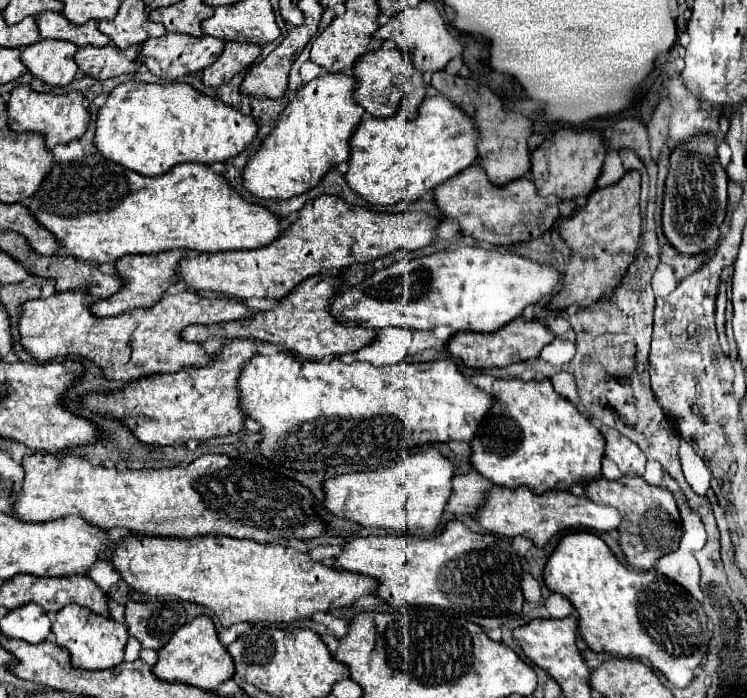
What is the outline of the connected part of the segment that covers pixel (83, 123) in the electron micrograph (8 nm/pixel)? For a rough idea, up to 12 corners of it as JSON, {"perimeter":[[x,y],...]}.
{"perimeter":[[11,91],[11,131],[37,131],[47,147],[79,139],[91,113],[83,93]]}

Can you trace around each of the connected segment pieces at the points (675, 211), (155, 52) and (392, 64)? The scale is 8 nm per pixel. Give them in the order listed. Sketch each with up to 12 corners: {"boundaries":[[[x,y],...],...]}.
{"boundaries":[[[713,137],[671,155],[663,229],[685,255],[711,249],[727,175]],[[165,33],[143,43],[141,61],[175,81],[209,67],[225,41]],[[399,47],[355,63],[355,99],[375,117],[425,97],[423,73]]]}

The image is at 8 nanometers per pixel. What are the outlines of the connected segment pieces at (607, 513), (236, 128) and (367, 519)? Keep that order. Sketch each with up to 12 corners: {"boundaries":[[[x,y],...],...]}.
{"boundaries":[[[493,487],[475,519],[545,547],[569,529],[607,533],[621,515],[571,491]],[[123,83],[95,147],[141,175],[237,157],[253,117],[189,83]],[[437,447],[323,483],[327,511],[431,537],[457,463]]]}

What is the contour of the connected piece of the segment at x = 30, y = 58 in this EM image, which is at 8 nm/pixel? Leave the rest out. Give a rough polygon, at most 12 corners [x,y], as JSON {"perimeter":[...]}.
{"perimeter":[[41,39],[21,61],[41,81],[65,87],[77,73],[69,41]]}

